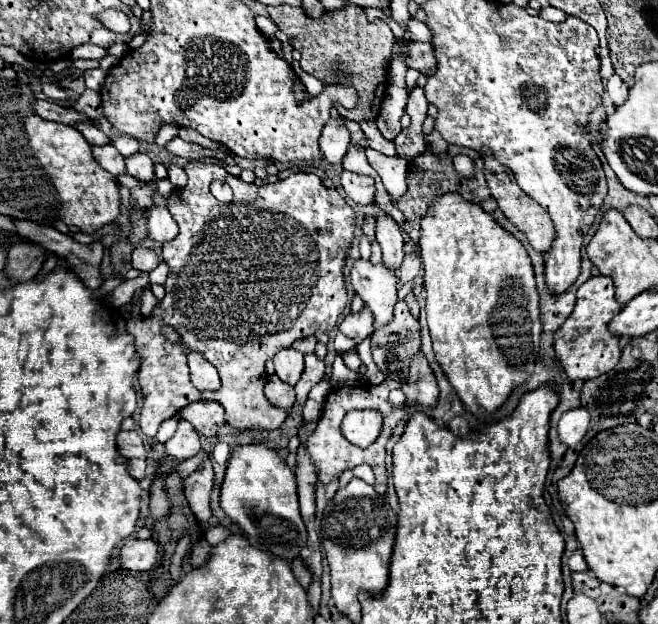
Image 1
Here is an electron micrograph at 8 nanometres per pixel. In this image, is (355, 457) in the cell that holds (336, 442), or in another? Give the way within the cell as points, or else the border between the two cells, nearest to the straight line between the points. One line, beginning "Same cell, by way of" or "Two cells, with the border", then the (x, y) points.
Same cell, by way of (348, 448)

